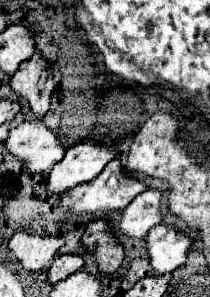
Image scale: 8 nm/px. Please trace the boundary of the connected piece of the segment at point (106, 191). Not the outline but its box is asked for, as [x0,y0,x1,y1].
[61,159,149,215]

